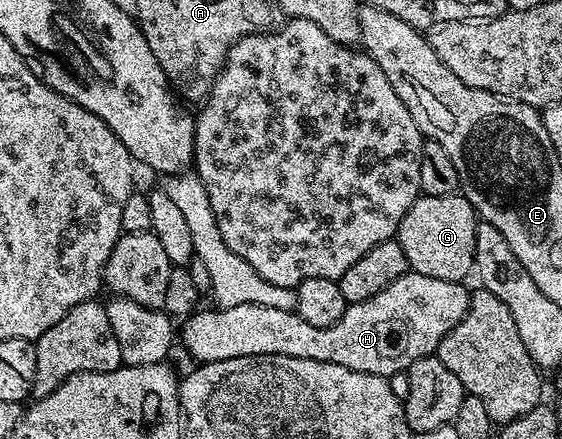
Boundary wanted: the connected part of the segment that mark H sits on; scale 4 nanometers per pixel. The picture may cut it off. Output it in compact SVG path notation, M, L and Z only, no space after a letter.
M408 270L403 277L399 277L399 281L391 281L391 285L387 285L387 289L383 289L383 293L375 293L375 297L367 297L367 301L359 301L346 306L343 317L339 317L339 321L335 321L335 325L330 327L320 327L319 325L307 325L307 321L303 321L297 315L296 310L283 311L281 309L271 309L263 305L235 305L234 307L217 307L213 311L198 310L196 313L188 316L184 320L185 328L180 328L179 339L185 342L185 347L189 350L189 355L198 364L214 363L215 361L227 361L231 357L251 357L252 355L286 355L287 357L303 357L311 361L323 361L324 363L334 363L335 365L343 365L347 369L355 369L359 373L371 373L372 375L383 375L386 377L400 376L402 373L408 372L409 366L415 361L419 361L423 357L434 354L439 345L439 341L443 341L443 337L447 337L447 333L451 333L451 329L455 329L455 325L459 325L459 321L463 321L463 317L469 308L470 288L465 288L464 282L452 283L451 281L439 281L439 277L427 277L418 271Z

